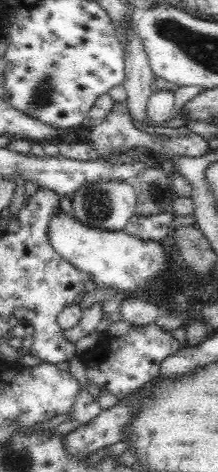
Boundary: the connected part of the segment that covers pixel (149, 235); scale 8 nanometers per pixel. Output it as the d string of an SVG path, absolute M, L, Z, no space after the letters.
M168 212L151 216L135 214L127 221L124 232L143 241L160 243L174 232L168 228L174 217Z

